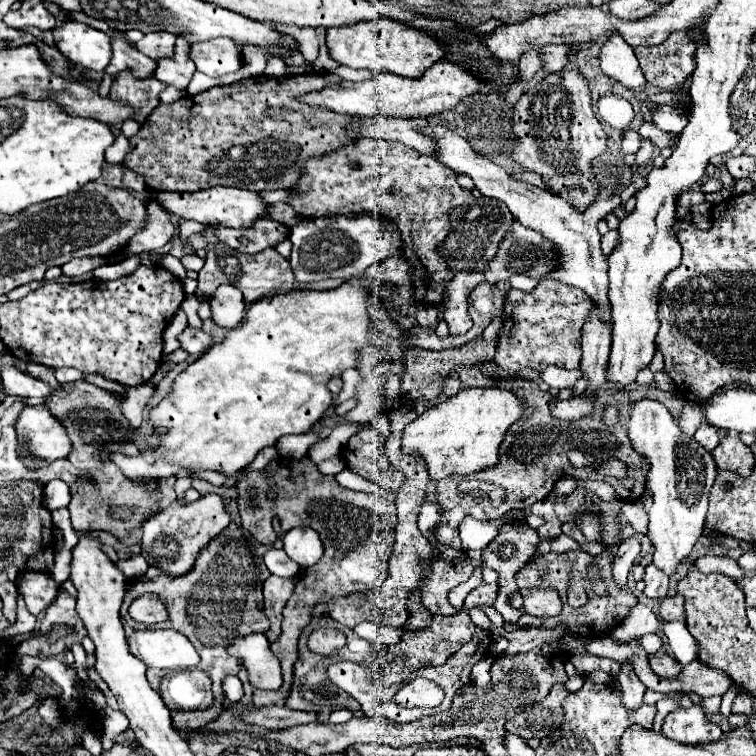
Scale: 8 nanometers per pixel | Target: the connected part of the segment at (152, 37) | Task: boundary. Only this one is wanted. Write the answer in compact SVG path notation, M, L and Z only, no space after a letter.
M156 32L156 34L144 34L144 38L136 42L136 48L144 52L148 58L158 62L162 58L174 56L174 42L176 42L176 34Z

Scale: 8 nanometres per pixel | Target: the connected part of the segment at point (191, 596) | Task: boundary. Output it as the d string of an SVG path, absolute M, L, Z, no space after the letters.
M188 470L188 476L192 476L192 486L200 492L200 494L220 494L226 510L230 512L230 526L226 530L220 532L220 536L216 536L206 548L200 550L196 564L190 572L182 574L182 576L158 576L156 580L132 580L128 584L128 592L126 592L126 600L122 604L122 618L124 622L132 628L132 630L144 630L146 626L134 622L128 613L128 606L132 604L132 600L136 596L142 596L144 592L156 592L158 596L162 596L164 600L168 600L168 612L170 618L162 624L150 626L156 629L170 629L184 634L196 648L196 652L200 654L202 662L200 668L204 672L210 674L212 680L212 692L214 692L214 702L210 708L206 710L190 710L190 712L182 712L182 710L174 710L172 712L172 726L176 732L180 734L192 734L198 732L202 726L210 724L212 720L216 720L228 706L228 698L222 690L222 680L228 674L238 674L240 672L240 660L236 656L232 656L228 652L228 646L234 644L236 638L240 636L248 636L248 634L256 634L256 632L268 632L268 618L264 616L264 600L262 600L262 580L266 580L270 576L270 570L266 568L266 564L262 562L262 556L266 550L270 548L282 548L282 529L280 521L277 517L278 524L272 520L274 530L280 535L272 546L264 546L258 544L248 532L242 530L242 524L238 522L240 514L238 514L238 490L236 486L214 486L206 480L194 478L198 470Z

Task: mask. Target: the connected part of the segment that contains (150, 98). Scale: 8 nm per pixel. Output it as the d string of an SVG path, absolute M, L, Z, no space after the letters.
M124 70L116 76L110 88L110 96L114 96L114 100L130 100L130 104L134 104L134 120L144 122L148 114L158 106L160 92L164 88L166 84L154 76L142 80L136 78L132 70Z

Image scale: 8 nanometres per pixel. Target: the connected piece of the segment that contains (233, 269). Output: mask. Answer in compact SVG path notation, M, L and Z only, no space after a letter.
M220 242L206 252L206 264L198 272L198 288L194 294L200 302L212 302L216 288L222 284L232 284L232 286L240 288L244 294L246 306L250 306L252 302L266 298L266 296L274 296L274 294L282 294L282 292L290 292L290 290L332 290L332 288L338 288L342 282L340 280L320 280L320 282L300 284L294 278L288 260L282 256L278 258L278 252L274 248L266 248L258 254L248 256L248 254L240 254Z

